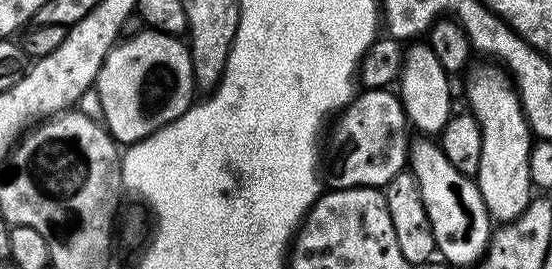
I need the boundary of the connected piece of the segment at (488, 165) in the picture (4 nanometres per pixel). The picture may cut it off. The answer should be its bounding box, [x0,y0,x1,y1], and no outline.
[469,62,531,222]

